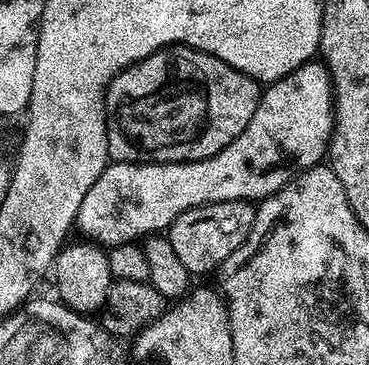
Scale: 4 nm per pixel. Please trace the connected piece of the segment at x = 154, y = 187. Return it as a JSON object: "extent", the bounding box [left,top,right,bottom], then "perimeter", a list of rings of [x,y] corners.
{"extent":[75,59,333,247],"perimeter":[[[314,59],[308,61],[305,65],[300,65],[295,71],[288,73],[283,79],[266,84],[264,86],[259,103],[255,107],[255,115],[251,115],[251,123],[247,123],[247,127],[243,131],[243,135],[239,135],[235,139],[231,139],[231,143],[227,143],[227,147],[223,147],[223,151],[219,151],[215,155],[211,155],[202,161],[170,161],[168,163],[134,163],[131,161],[119,161],[106,165],[103,175],[99,175],[99,179],[95,179],[95,183],[91,183],[91,191],[87,191],[83,203],[79,203],[79,211],[75,222],[76,232],[81,232],[82,238],[88,239],[90,242],[96,243],[102,247],[112,247],[114,245],[131,245],[140,242],[142,239],[160,234],[162,231],[168,230],[173,220],[179,215],[183,215],[183,211],[194,209],[200,205],[207,203],[219,203],[220,201],[248,201],[250,203],[260,202],[262,199],[269,197],[272,193],[278,193],[289,180],[297,174],[309,169],[313,165],[320,165],[326,160],[329,152],[329,137],[333,134],[333,85],[329,82],[329,70],[325,68],[320,60]]]}

